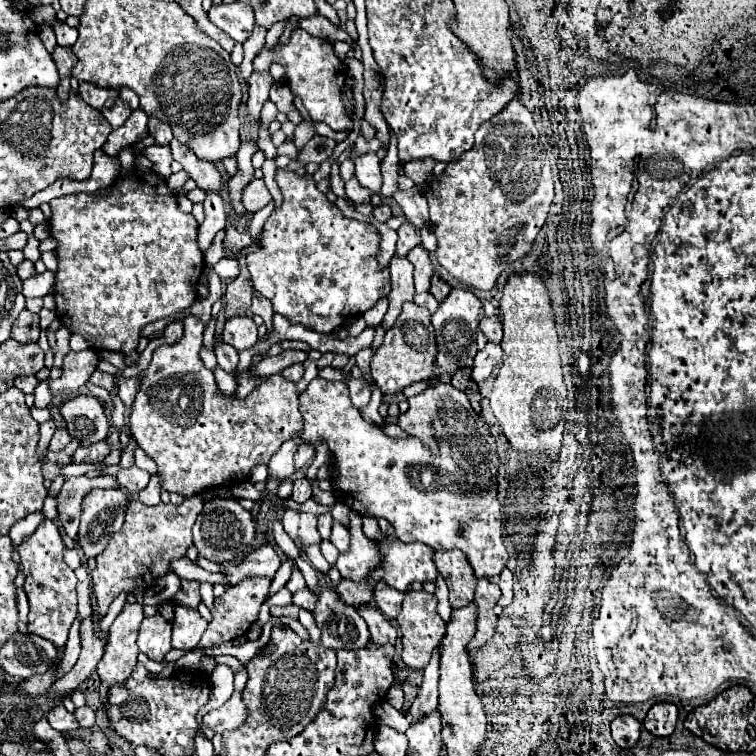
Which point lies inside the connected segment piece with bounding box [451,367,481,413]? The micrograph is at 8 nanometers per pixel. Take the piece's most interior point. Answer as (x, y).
(462, 379)

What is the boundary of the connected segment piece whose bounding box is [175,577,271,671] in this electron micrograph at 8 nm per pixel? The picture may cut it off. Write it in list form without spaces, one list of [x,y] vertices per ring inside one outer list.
[[[249,577],[249,579],[243,579],[241,583],[229,587],[217,601],[215,601],[215,607],[213,607],[213,621],[209,623],[207,631],[203,633],[203,639],[199,643],[199,647],[195,647],[193,651],[185,653],[181,659],[175,661],[175,671],[189,671],[189,669],[197,669],[199,667],[199,661],[201,657],[205,655],[205,649],[209,649],[211,645],[217,645],[217,643],[225,643],[225,641],[233,641],[233,639],[239,639],[243,637],[249,627],[253,625],[253,621],[257,619],[257,613],[259,613],[259,607],[263,605],[265,597],[267,597],[267,591],[269,591],[269,585],[271,585],[271,579],[267,577]]]

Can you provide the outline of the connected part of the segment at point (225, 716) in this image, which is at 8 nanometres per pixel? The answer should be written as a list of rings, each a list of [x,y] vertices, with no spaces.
[[[233,693],[227,703],[223,703],[215,711],[209,711],[203,717],[203,723],[213,733],[225,733],[229,729],[237,729],[245,719],[247,719],[247,709],[241,701],[241,693]]]

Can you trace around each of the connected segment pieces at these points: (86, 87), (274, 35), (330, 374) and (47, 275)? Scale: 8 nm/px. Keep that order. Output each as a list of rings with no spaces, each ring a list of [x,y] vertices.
[[[81,83],[79,85],[79,95],[81,95],[83,101],[87,101],[97,111],[101,111],[109,99],[113,99],[113,101],[119,99],[119,91],[103,89],[103,87],[97,87],[93,83]]]
[[[279,21],[279,23],[275,23],[275,25],[267,31],[267,43],[265,43],[265,47],[273,47],[275,41],[279,41],[279,37],[283,35],[285,25],[287,25],[287,21]]]
[[[325,367],[325,369],[321,369],[319,371],[319,377],[323,377],[323,379],[331,379],[331,381],[349,381],[349,377],[345,375],[345,371],[343,369],[335,369],[335,367]]]
[[[45,271],[41,275],[29,277],[23,281],[23,295],[25,297],[45,297],[47,293],[51,293],[53,283],[55,283],[53,271]]]

